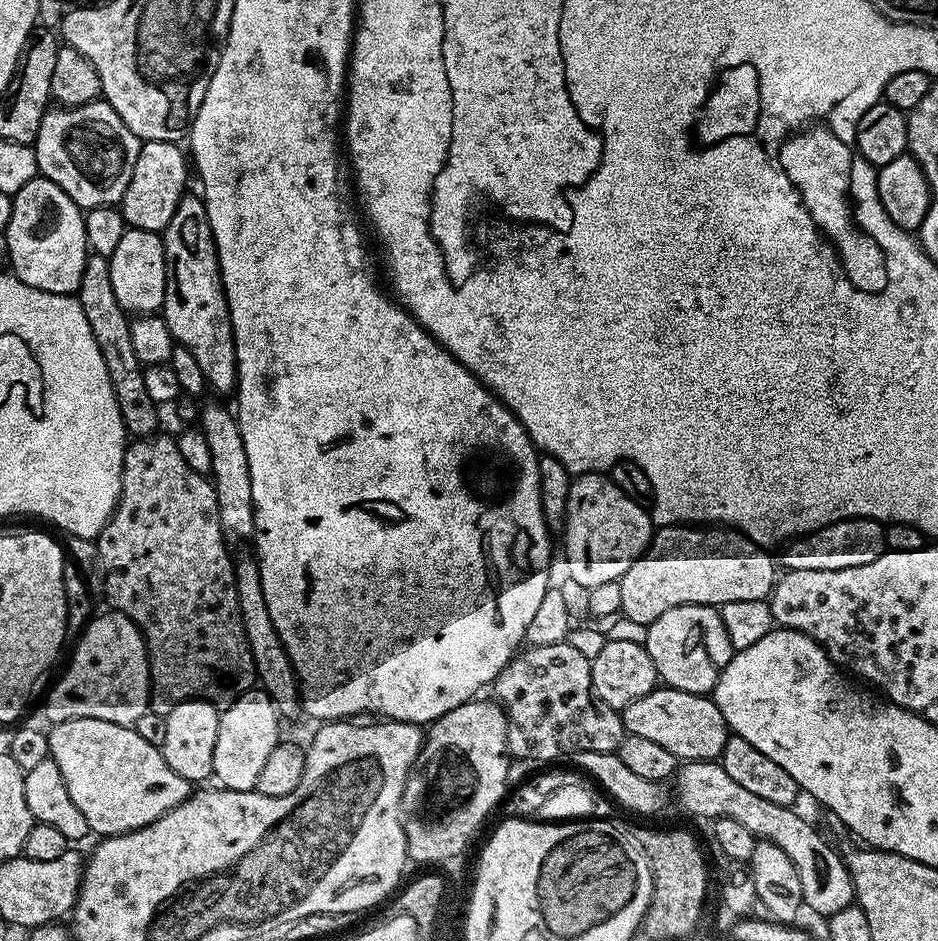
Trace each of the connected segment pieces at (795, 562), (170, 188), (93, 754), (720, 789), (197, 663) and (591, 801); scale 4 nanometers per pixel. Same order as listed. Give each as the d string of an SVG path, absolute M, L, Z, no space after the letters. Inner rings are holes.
M839 520L815 534L791 541L784 550L783 567L788 570L842 570L866 566L886 551L886 532L879 520Z
M148 140L140 145L138 159L130 184L120 203L123 218L129 227L162 232L174 216L178 202L185 195L190 164L187 155L179 149L175 141Z
M74 718L66 722L58 722L47 729L50 742L50 758L58 762L58 770L62 770L62 778L66 782L66 790L70 790L70 799L74 806L82 810L89 829L97 832L97 837L117 836L138 830L174 810L190 794L190 781L182 778L182 774L174 774L170 766L166 766L166 758L146 738L136 733L135 727L126 724L115 724L98 718Z
M690 760L681 763L676 769L675 784L676 800L690 815L705 816L708 822L718 818L735 818L757 838L774 842L774 846L782 846L786 858L790 858L790 862L794 862L794 870L798 870L798 882L802 882L802 898L807 911L827 918L838 914L838 910L853 907L856 891L848 867L844 865L843 855L839 851L836 853L824 841L823 834L806 817L795 812L795 807L775 805L738 786L738 782L726 774L719 762Z
M157 434L147 438L136 438L131 441L124 449L124 481L120 487L120 501L117 502L116 508L112 512L112 517L108 519L108 524L102 531L100 531L98 537L99 547L99 563L104 563L104 568L108 571L108 577L104 580L104 592L108 595L108 600L112 603L111 607L115 611L119 612L122 616L129 616L129 618L136 624L142 635L144 635L144 645L148 647L148 675L150 677L150 708L151 711L156 712L159 716L166 717L170 714L170 710L174 710L174 706L178 706L184 700L208 700L211 704L217 706L227 706L232 701L243 696L245 692L249 691L257 683L256 667L252 665L252 655L248 649L248 640L244 636L244 620L240 617L240 600L236 597L236 574L234 571L233 557L228 557L228 548L224 545L226 541L226 533L223 528L220 527L220 515L218 514L218 498L216 497L216 491L212 485L211 479L207 475L202 473L196 473L193 469L186 464L185 458L178 452L178 446L175 439L170 435L163 436L163 434Z
M571 771L544 772L541 776L536 776L533 780L518 785L516 789L513 787L507 793L502 808L508 811L505 813L509 817L541 822L567 822L611 817L613 805L579 771Z

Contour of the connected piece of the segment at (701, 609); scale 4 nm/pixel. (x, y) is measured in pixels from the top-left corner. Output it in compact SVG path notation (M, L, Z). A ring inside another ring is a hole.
M708 604L674 606L655 618L644 633L642 643L654 662L657 677L667 687L683 692L711 693L722 670L734 655L719 611Z

